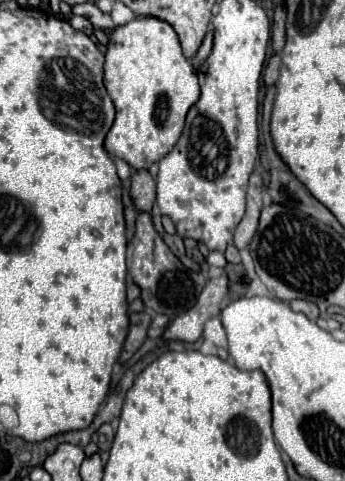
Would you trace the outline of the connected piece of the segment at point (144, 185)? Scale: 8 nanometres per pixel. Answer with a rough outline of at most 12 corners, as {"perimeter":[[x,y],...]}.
{"perimeter":[[148,170],[132,174],[130,196],[138,212],[150,212],[156,182]]}

